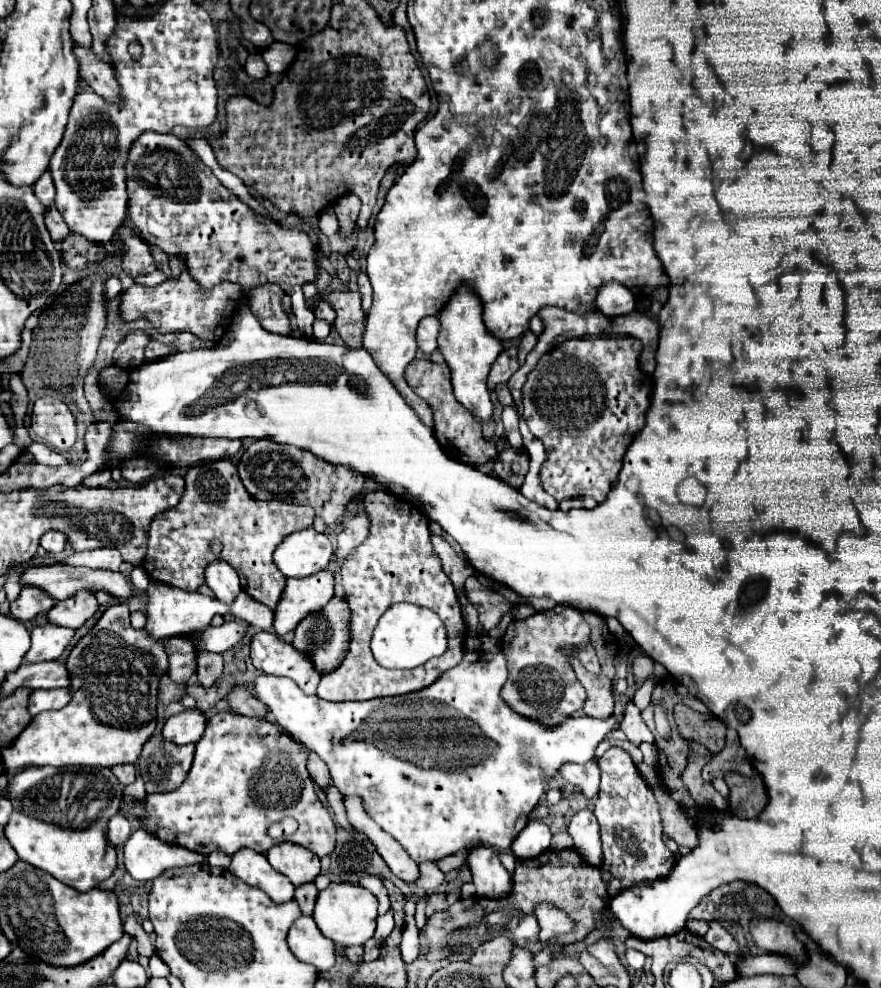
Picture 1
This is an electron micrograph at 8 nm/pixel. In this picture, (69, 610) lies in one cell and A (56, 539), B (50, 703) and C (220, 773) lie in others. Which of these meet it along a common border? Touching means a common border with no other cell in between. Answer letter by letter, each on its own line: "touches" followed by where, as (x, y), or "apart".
A: apart
B: apart
C: apart

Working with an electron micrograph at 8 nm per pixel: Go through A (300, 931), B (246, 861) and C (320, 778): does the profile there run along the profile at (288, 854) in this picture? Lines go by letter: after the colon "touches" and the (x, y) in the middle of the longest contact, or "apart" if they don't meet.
A: apart
B: touches (279, 871)
C: apart

